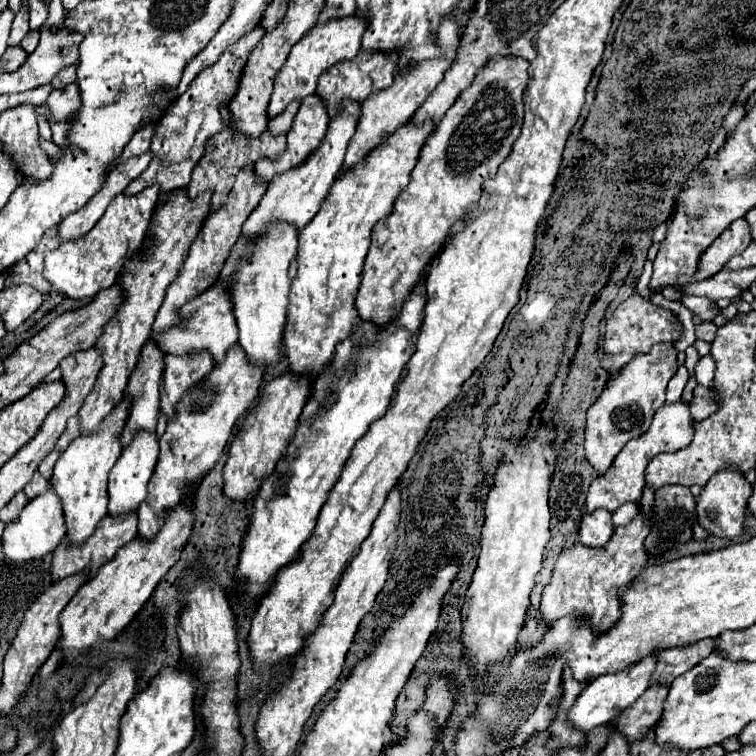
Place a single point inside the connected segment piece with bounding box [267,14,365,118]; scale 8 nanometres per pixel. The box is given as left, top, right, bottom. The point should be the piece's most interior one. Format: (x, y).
(339, 40)

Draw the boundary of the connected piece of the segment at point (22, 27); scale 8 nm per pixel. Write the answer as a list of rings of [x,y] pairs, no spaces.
[[[21,6],[21,12],[15,16],[13,20],[13,28],[11,28],[11,34],[9,34],[9,40],[7,44],[13,46],[13,44],[19,44],[27,34],[29,34],[29,12]]]

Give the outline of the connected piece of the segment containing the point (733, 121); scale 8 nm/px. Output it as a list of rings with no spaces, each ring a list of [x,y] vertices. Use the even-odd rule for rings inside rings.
[[[737,104],[729,110],[729,114],[723,120],[723,128],[727,130],[727,136],[731,136],[735,132],[735,126],[743,120],[743,116],[745,116],[745,104]]]

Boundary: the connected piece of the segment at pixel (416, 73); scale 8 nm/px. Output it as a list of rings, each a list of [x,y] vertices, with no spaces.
[[[445,18],[441,22],[441,28],[437,30],[437,42],[445,48],[447,58],[435,58],[435,60],[421,62],[415,70],[409,70],[409,74],[401,74],[401,78],[395,78],[391,88],[381,90],[381,92],[369,96],[365,102],[361,102],[361,116],[359,116],[359,122],[357,122],[357,130],[355,130],[353,138],[349,140],[347,154],[345,154],[345,160],[343,160],[343,166],[341,166],[339,172],[347,172],[353,166],[357,166],[359,162],[363,162],[373,150],[377,150],[385,142],[387,136],[395,134],[401,124],[407,124],[409,118],[413,116],[413,112],[427,100],[427,96],[443,80],[443,74],[449,68],[451,58],[455,56],[455,46],[459,42],[459,36],[457,36],[459,28],[457,26],[459,24],[455,20]]]

